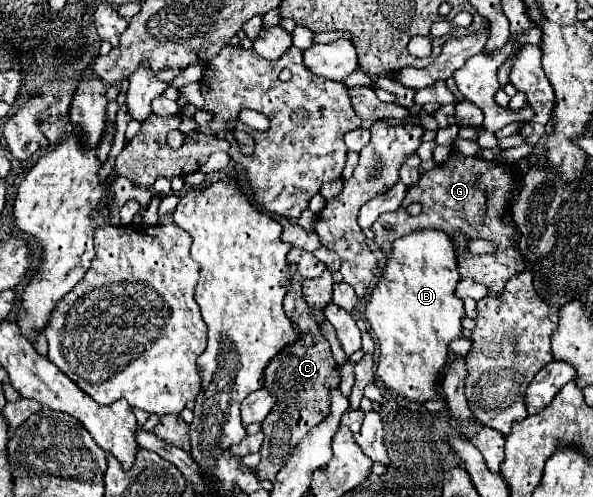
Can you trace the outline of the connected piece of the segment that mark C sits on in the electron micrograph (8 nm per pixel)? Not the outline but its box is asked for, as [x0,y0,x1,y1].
[256,280,340,480]

